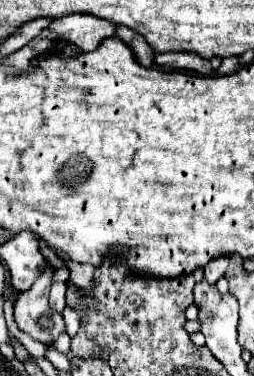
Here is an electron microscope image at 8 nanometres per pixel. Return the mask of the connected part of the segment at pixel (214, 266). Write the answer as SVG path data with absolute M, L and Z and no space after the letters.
M228 257L212 259L212 261L206 265L206 269L204 269L204 279L206 279L210 285L214 285L214 283L224 275L226 267L228 267Z

